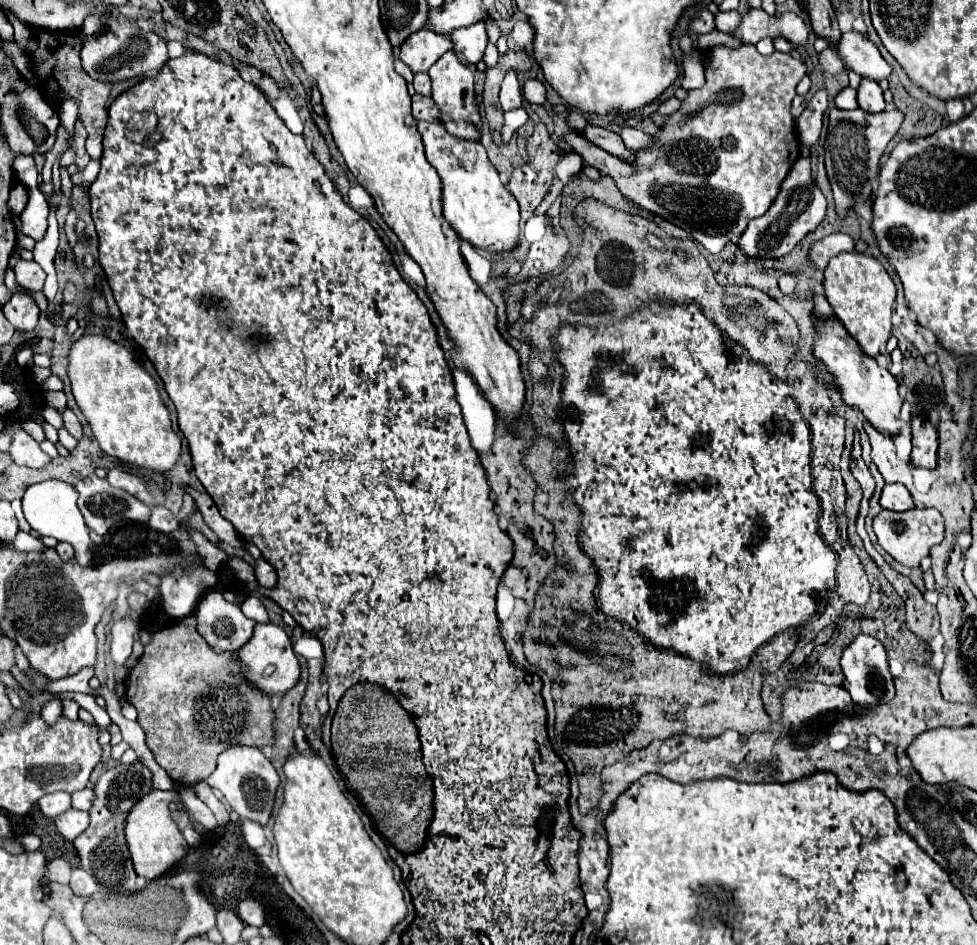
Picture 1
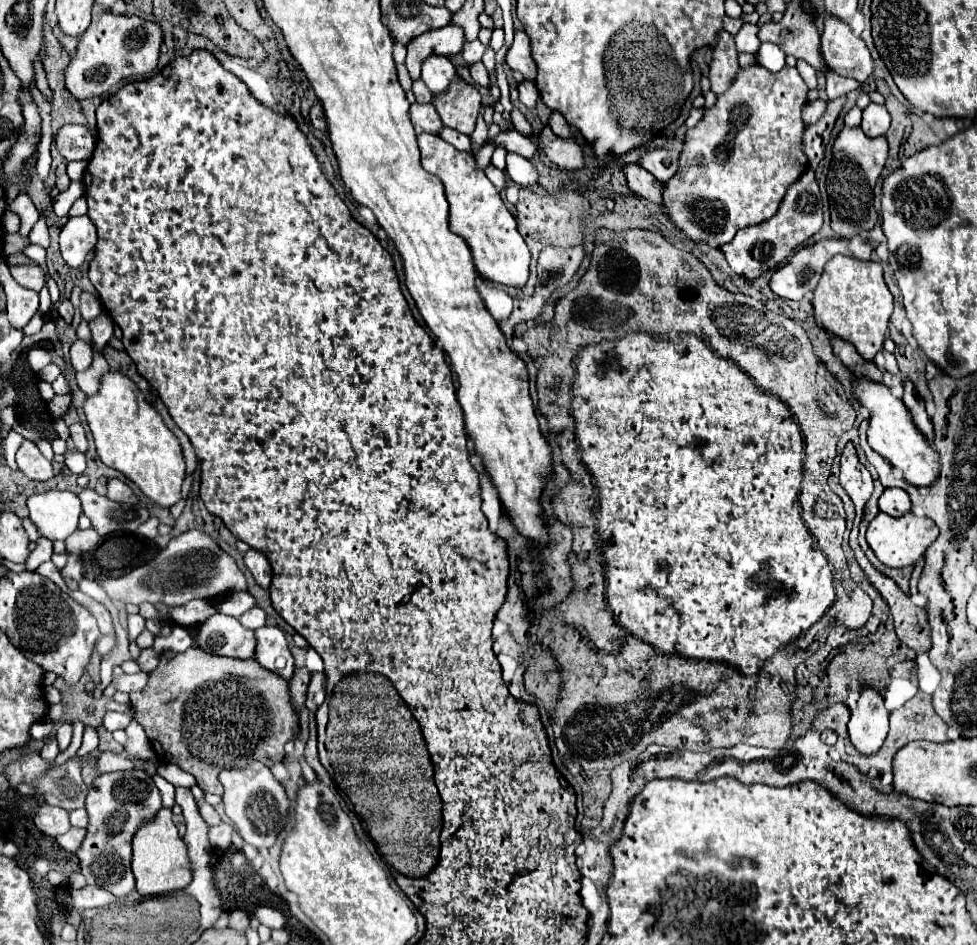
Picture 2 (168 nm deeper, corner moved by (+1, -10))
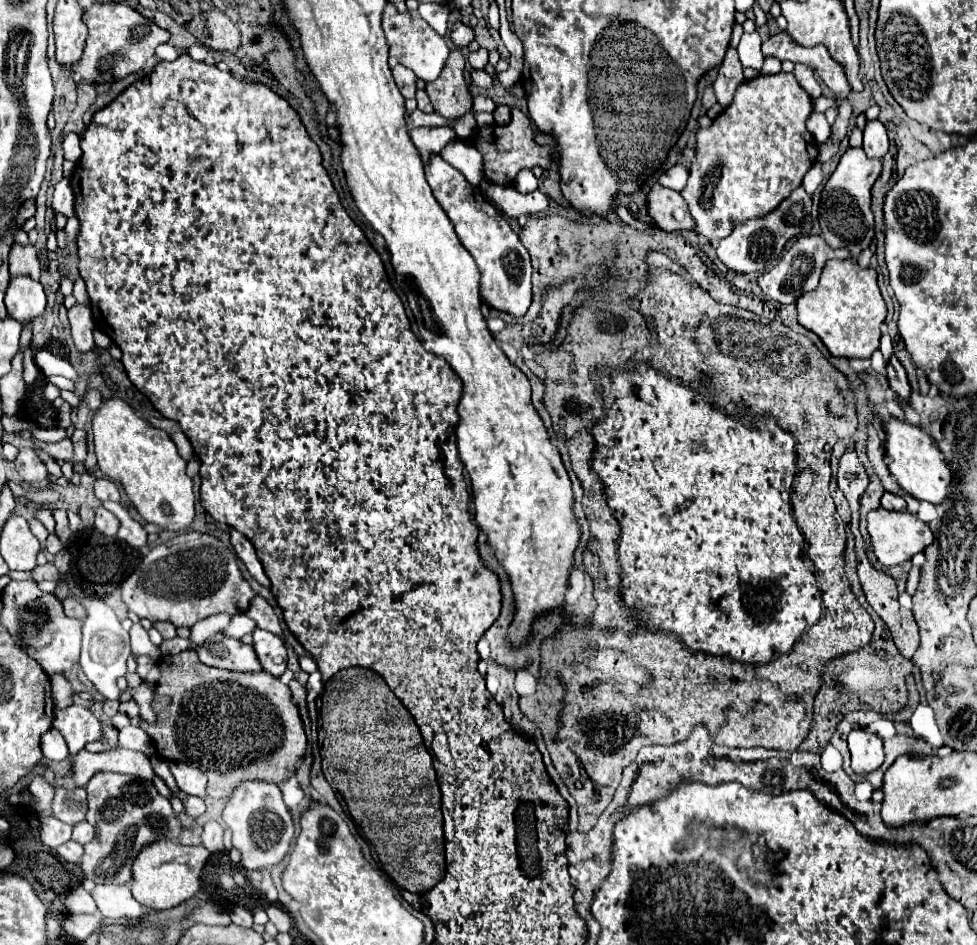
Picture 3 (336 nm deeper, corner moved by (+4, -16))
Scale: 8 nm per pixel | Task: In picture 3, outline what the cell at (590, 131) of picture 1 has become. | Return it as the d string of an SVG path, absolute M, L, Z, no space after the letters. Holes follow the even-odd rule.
M654 184L646 194L646 206L650 218L666 232L692 230L694 226L680 192L672 192L670 188Z

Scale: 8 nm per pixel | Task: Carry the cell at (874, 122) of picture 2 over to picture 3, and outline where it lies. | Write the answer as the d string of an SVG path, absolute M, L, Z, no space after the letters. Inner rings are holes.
M868 120L864 126L864 152L870 158L882 158L888 152L888 134L880 120Z

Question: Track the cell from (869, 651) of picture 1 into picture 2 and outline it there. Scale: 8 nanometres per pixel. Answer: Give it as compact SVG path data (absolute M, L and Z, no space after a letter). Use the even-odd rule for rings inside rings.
M863 688L857 708L851 710L849 740L857 752L871 756L879 752L889 732L889 712L881 694L873 688Z

